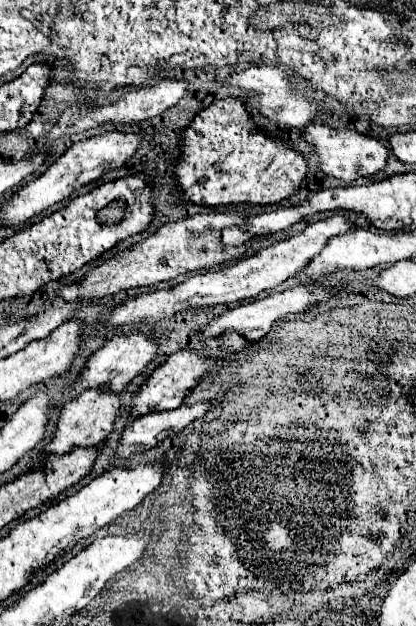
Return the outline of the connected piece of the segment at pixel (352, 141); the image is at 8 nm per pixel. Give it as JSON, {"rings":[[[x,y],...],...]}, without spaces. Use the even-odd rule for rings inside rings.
{"rings":[[[307,125],[303,129],[303,137],[309,143],[313,143],[315,151],[321,155],[319,171],[323,171],[325,175],[343,179],[345,183],[355,181],[357,177],[369,177],[387,165],[389,149],[375,137],[359,133],[355,129],[333,129],[327,125]]]}

